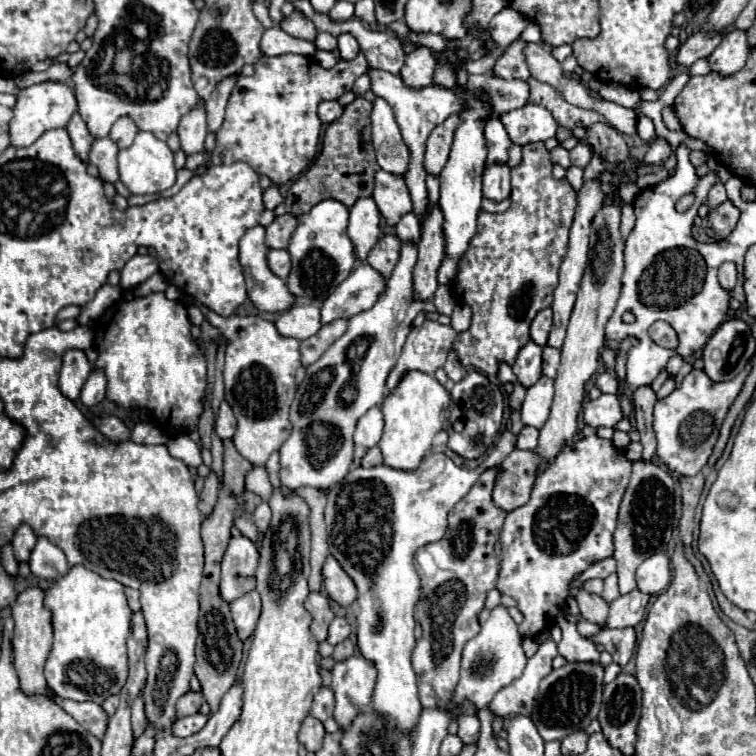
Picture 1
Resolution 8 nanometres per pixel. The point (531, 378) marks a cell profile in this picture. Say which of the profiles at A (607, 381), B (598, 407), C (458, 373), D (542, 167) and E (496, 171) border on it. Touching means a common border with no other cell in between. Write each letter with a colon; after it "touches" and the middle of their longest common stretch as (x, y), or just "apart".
A: apart
B: apart
C: apart
D: touches (518, 351)
E: apart

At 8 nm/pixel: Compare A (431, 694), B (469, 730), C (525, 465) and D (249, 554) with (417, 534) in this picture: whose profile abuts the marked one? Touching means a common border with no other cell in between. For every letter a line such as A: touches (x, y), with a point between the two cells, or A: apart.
A: touches (439, 539)
B: apart
C: touches (506, 457)
D: apart

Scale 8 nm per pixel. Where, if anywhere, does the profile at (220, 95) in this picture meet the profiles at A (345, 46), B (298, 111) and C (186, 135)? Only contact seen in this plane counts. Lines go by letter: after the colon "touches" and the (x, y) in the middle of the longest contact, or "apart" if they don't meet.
A: apart
B: touches (226, 104)
C: touches (205, 118)

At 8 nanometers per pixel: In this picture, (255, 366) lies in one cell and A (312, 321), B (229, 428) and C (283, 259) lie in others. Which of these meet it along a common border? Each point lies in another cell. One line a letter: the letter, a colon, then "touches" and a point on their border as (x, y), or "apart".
A: touches (284, 335)
B: touches (234, 417)
C: apart

